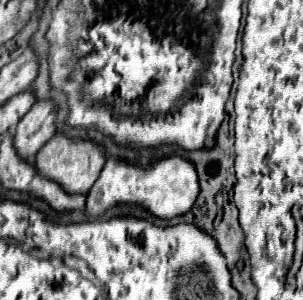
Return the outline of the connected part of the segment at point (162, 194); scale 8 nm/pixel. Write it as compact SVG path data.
M170 155L166 159L154 159L148 167L128 163L126 159L110 157L98 177L98 181L88 191L86 209L90 215L102 215L108 207L116 203L138 203L160 219L172 219L184 215L196 201L200 193L200 181L196 165L180 155Z

